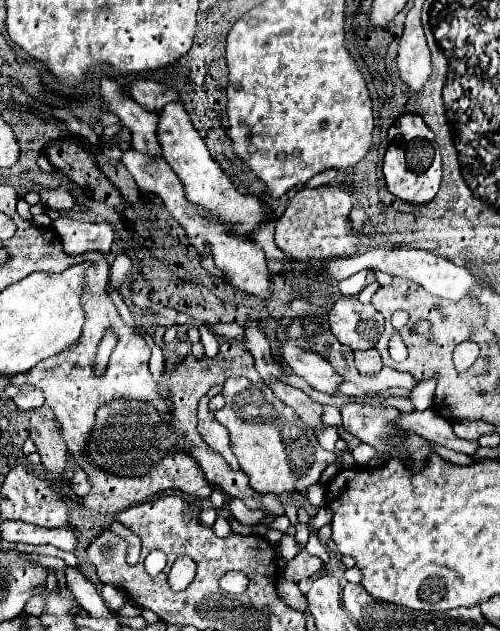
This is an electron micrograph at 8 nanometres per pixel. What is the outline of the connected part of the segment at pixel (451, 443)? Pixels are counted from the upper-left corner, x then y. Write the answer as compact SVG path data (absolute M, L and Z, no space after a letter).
M431 408L425 412L401 414L399 426L403 426L405 430L415 430L415 434L427 438L433 444L441 444L441 446L447 446L451 450L457 450L457 452L463 452L469 456L473 456L479 450L477 442L457 438L453 428L451 428L451 422L445 420L443 416L439 416Z

